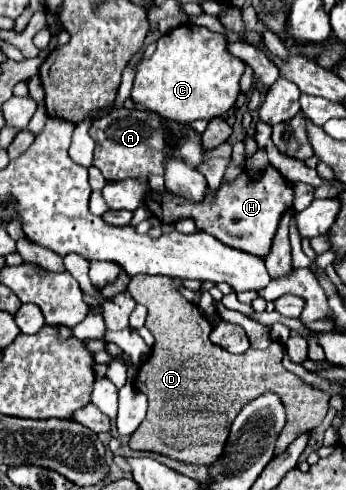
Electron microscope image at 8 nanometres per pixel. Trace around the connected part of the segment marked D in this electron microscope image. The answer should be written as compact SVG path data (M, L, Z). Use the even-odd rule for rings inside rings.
M136 274L132 276L132 282L128 285L128 292L135 302L148 308L148 318L146 318L146 328L156 336L156 344L152 348L150 358L140 366L138 378L134 384L138 390L142 390L148 396L150 408L144 424L130 436L130 448L132 450L148 450L148 452L158 452L164 454L172 460L186 462L186 464L212 464L212 460L218 460L218 456L224 450L230 424L236 418L236 412L256 396L264 394L266 390L274 390L280 394L286 410L288 410L288 422L278 438L276 444L276 454L282 454L300 434L314 430L316 426L322 424L326 412L328 412L328 402L330 394L306 384L292 372L284 370L282 366L282 348L278 342L272 342L266 350L254 350L250 348L248 352L236 356L226 352L224 348L216 346L210 342L210 332L212 326L208 320L200 314L198 306L188 302L176 288L176 284L168 276L148 276L148 274Z

